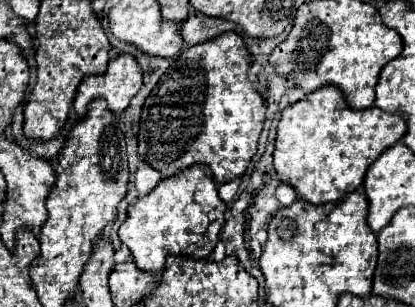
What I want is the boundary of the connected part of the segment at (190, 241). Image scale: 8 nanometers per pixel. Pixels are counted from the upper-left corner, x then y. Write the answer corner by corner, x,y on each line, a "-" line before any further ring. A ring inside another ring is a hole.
196,164
172,178
164,178
148,196
136,200
128,208
128,218
118,230
118,238
122,244
130,248
130,254
140,270
146,274
162,274
166,256
190,256
190,258
206,258
220,240
220,230
224,226
226,204
218,196
218,184
212,178
212,172
204,164

